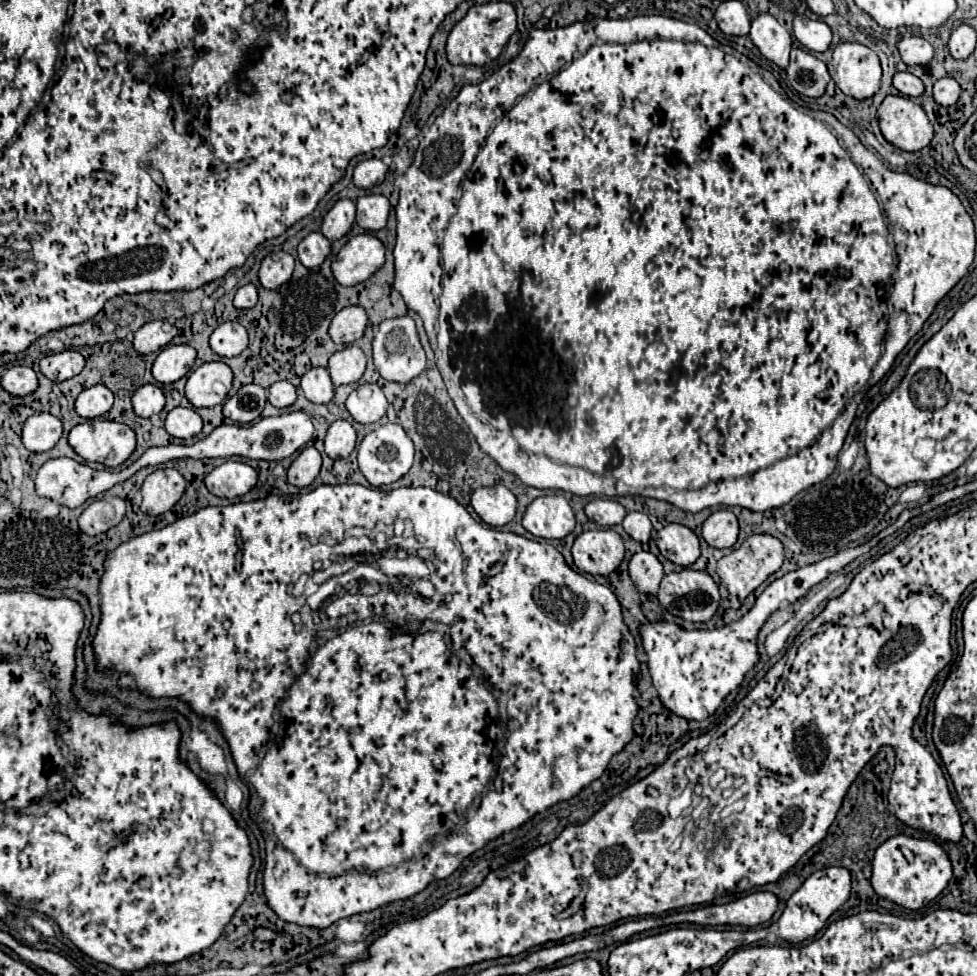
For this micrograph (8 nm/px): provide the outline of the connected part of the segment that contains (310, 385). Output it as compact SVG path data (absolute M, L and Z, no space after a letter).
M322 367L306 371L300 379L300 389L302 389L304 397L312 403L330 403L334 397L330 375Z

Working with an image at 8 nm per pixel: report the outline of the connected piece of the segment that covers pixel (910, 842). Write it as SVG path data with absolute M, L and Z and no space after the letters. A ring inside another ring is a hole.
M898 835L884 841L872 859L872 887L874 891L906 909L922 909L938 897L952 879L952 863L940 843L932 839L912 839Z

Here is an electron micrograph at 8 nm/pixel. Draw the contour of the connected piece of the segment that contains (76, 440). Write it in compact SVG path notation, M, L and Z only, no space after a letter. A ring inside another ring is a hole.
M92 419L72 427L68 443L86 461L118 467L132 455L136 447L136 435L124 423Z

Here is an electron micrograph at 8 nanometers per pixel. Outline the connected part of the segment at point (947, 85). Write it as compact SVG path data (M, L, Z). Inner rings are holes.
M944 77L944 79L938 79L934 83L934 101L942 107L950 107L958 101L958 95L960 95L960 85L950 79L950 77Z

